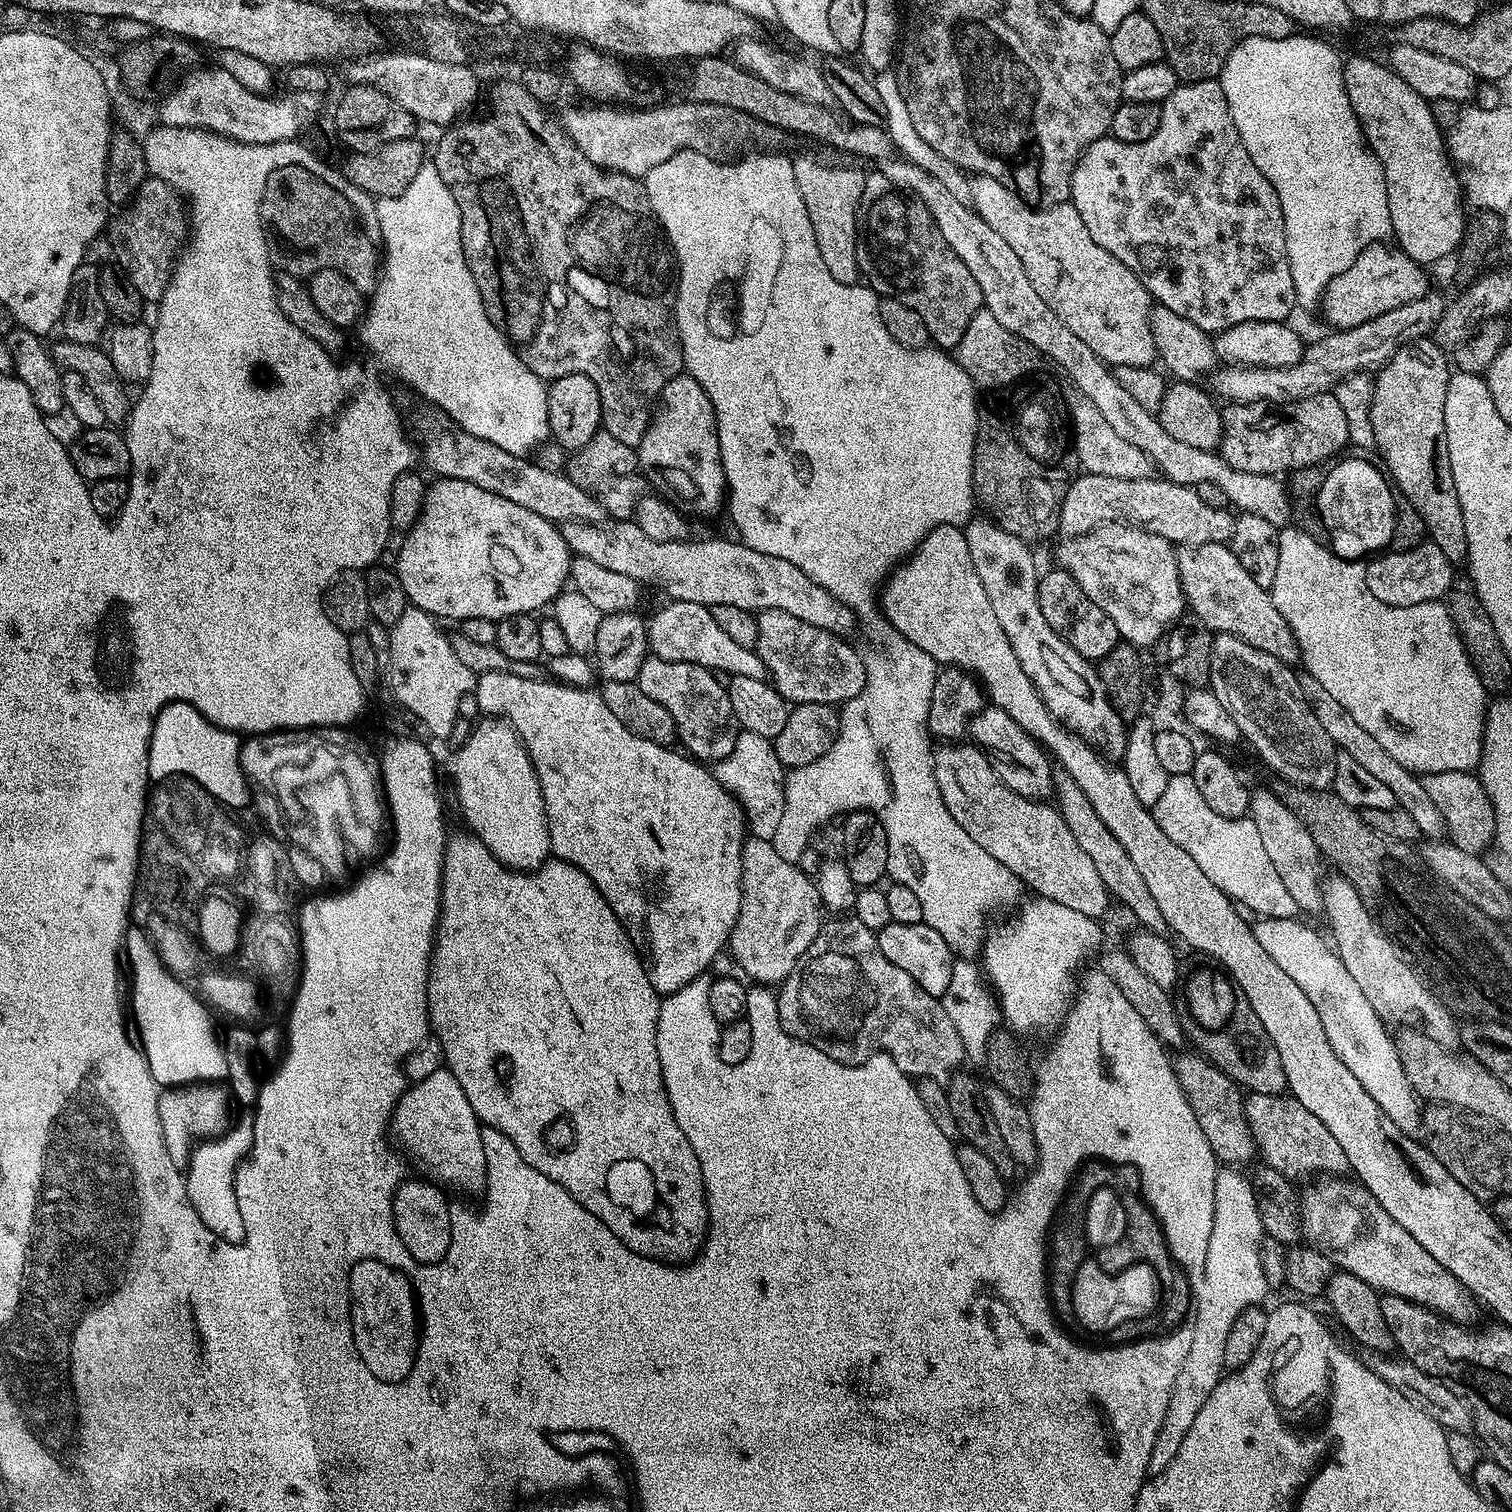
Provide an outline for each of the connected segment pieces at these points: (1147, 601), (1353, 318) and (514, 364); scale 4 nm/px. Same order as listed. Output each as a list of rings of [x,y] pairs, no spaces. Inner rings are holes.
[[[1109,522],[1100,525],[1099,528],[1092,529],[1091,532],[1082,534],[1081,536],[1073,536],[1063,541],[1064,545],[1056,552],[1056,560],[1063,571],[1068,572],[1074,578],[1074,582],[1078,582],[1078,586],[1082,586],[1082,590],[1086,590],[1086,598],[1090,598],[1090,602],[1098,602],[1098,606],[1102,606],[1102,610],[1106,610],[1106,614],[1110,614],[1114,626],[1118,626],[1121,641],[1136,645],[1137,649],[1144,650],[1147,644],[1152,644],[1183,612],[1186,612],[1186,601],[1184,591],[1180,585],[1180,571],[1178,570],[1178,552],[1172,541],[1162,538],[1153,532],[1147,532],[1141,528],[1134,528],[1130,524],[1122,524],[1119,522]]]
[[[1384,242],[1366,246],[1349,268],[1326,285],[1318,308],[1324,311],[1329,329],[1362,326],[1362,322],[1370,322],[1370,318],[1378,318],[1378,314],[1386,314],[1386,310],[1398,310],[1398,306],[1406,306],[1406,302],[1428,295],[1430,285],[1424,273],[1427,272],[1425,265],[1407,256],[1399,246],[1388,246]]]
[[[424,163],[424,165],[422,165],[422,167],[418,170],[418,174],[414,174],[414,182],[410,182],[410,186],[406,186],[406,190],[401,196],[385,196],[383,198],[377,199],[375,201],[375,204],[376,220],[378,223],[380,223],[380,236],[382,239],[384,239],[384,246],[382,242],[382,275],[379,277],[374,291],[371,293],[370,303],[367,305],[366,311],[358,324],[358,329],[360,328],[360,340],[362,343],[364,343],[365,350],[368,352],[373,352],[373,354],[376,355],[377,358],[380,359],[381,362],[384,363],[385,366],[388,367],[394,375],[401,376],[401,378],[404,379],[405,382],[408,383],[409,386],[412,387],[413,390],[416,391],[422,399],[429,400],[429,402],[432,403],[429,405],[431,405],[433,409],[439,410],[443,412],[445,416],[450,417],[453,424],[455,424],[457,428],[466,430],[470,434],[474,434],[474,438],[478,438],[479,440],[483,439],[486,442],[490,442],[494,446],[498,446],[502,450],[506,450],[507,452],[514,454],[515,456],[528,456],[529,454],[535,453],[537,447],[539,445],[543,445],[550,436],[550,433],[548,431],[548,384],[538,374],[534,374],[534,370],[530,370],[520,361],[520,355],[517,354],[516,349],[513,348],[511,344],[509,344],[503,332],[501,332],[499,328],[496,328],[494,326],[494,322],[486,314],[484,303],[482,302],[482,294],[480,293],[478,286],[474,282],[474,274],[470,274],[468,263],[466,262],[466,258],[464,257],[464,247],[462,246],[462,242],[460,241],[460,211],[458,210],[458,206],[454,202],[454,194],[450,194],[450,190],[446,186],[446,182],[442,182],[442,174],[438,174],[435,163]]]

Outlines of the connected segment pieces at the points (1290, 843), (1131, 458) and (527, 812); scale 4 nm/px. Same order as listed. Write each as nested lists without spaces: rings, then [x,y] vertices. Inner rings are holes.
[[[1260,788],[1248,798],[1248,816],[1258,826],[1258,834],[1262,838],[1262,847],[1266,850],[1274,870],[1278,870],[1278,878],[1286,885],[1286,890],[1294,898],[1297,909],[1303,912],[1319,913],[1324,906],[1324,890],[1320,864],[1322,857],[1314,838],[1310,838],[1310,830],[1298,822],[1298,818],[1280,801],[1275,791]]]
[[[1076,394],[1073,400],[1066,404],[1066,412],[1070,417],[1070,428],[1076,432],[1076,448],[1080,451],[1080,464],[1085,473],[1090,476],[1105,476],[1106,478],[1126,478],[1127,480],[1151,480],[1157,475],[1155,462],[1146,455],[1134,442],[1126,442],[1122,434],[1118,434],[1102,418],[1102,413],[1090,398]]]
[[[480,718],[452,760],[452,780],[456,783],[460,812],[472,827],[473,834],[484,843],[483,851],[487,855],[518,873],[533,872],[549,859],[552,839],[548,837],[548,815],[544,809],[540,783],[526,746],[507,720]]]

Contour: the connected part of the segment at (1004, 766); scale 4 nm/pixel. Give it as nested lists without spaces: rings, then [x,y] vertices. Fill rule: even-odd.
[[[995,706],[981,708],[969,722],[967,735],[971,743],[987,755],[993,770],[1000,775],[1002,782],[1006,782],[1006,786],[1010,786],[1010,790],[1041,802],[1053,795],[1054,766],[1049,753],[1026,730],[1022,730],[1022,726],[1018,726],[1018,722],[1014,722],[1006,710]]]

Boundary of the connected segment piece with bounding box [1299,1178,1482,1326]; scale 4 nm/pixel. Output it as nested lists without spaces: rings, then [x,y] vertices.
[[[1320,1178],[1312,1183],[1316,1182],[1299,1193],[1302,1236],[1311,1247],[1330,1258],[1339,1271],[1354,1274],[1381,1294],[1406,1298],[1456,1324],[1473,1323],[1482,1308],[1470,1289],[1420,1245],[1410,1230],[1398,1226],[1370,1190],[1352,1178]]]

